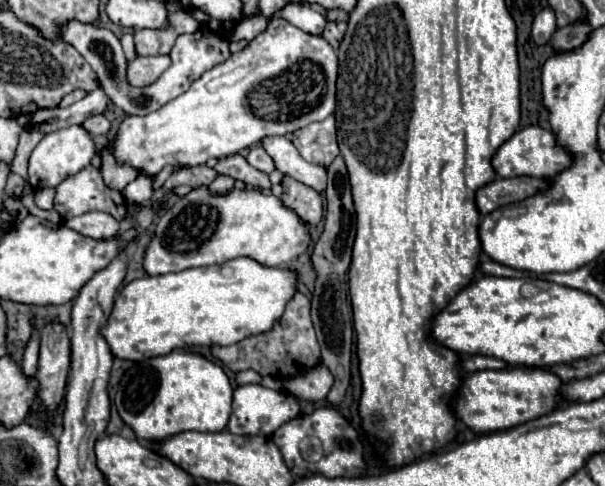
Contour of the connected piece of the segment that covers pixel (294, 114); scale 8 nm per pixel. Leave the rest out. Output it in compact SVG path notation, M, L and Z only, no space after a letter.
M273 16L267 24L267 28L255 36L241 52L237 54L231 54L229 60L217 64L215 68L211 68L209 72L205 72L199 80L195 80L191 84L191 88L187 92L183 92L181 96L173 98L169 104L161 106L159 110L147 114L147 116L127 116L121 126L119 126L119 132L117 132L117 138L115 138L115 156L121 164L129 164L145 174L159 174L167 164L171 166L177 166L177 168L185 168L185 166L199 166L199 164L205 164L209 158L227 158L231 154L239 154L243 148L251 148L253 144L261 142L265 136L287 136L311 122L317 122L317 120L325 120L329 114L333 114L335 110L335 80L337 80L337 52L331 48L331 44L323 38L323 36L313 36L313 34L307 34L303 30L299 30L297 26L289 24L287 20L283 20L281 16Z

